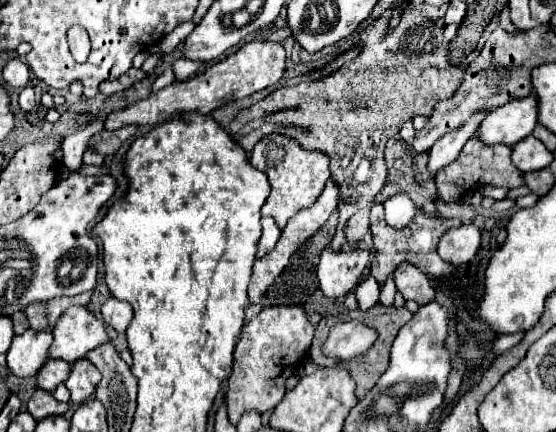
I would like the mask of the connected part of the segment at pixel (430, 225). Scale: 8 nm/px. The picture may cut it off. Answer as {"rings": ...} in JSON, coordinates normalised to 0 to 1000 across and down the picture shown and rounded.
{"rings":[[[671,472],[664,509],[667,509],[671,560],[674,560],[674,597],[667,602],[667,634],[674,639],[674,648],[682,657],[692,657],[692,648],[700,639],[707,639],[707,630],[714,625],[714,616],[721,606],[736,606],[736,611],[750,616],[761,634],[775,630],[779,639],[790,639],[790,644],[800,644],[800,648],[818,639],[818,616],[811,616],[808,606],[800,606],[786,593],[786,565],[790,565],[790,551],[800,542],[800,532],[829,519],[822,505],[804,509],[804,505],[772,505],[764,495],[754,495],[739,509],[739,519],[732,528],[707,532],[707,528],[696,523],[696,514],[689,514],[689,472]]]}

